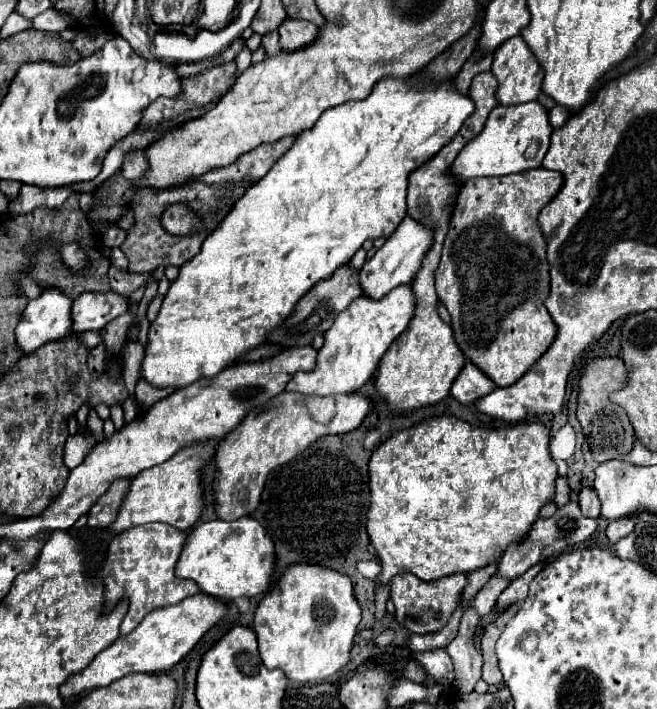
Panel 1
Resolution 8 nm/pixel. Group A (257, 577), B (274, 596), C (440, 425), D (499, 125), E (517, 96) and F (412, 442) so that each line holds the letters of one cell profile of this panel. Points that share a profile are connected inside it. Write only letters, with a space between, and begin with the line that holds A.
A
B
C F
D
E

